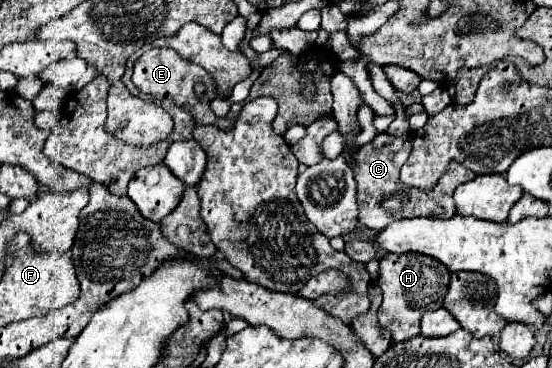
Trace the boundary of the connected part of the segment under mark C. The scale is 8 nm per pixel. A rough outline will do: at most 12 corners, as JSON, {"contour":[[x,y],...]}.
{"contour":[[379,134],[357,150],[359,222],[453,218],[473,180],[457,162],[433,190],[399,182],[409,138]]}

